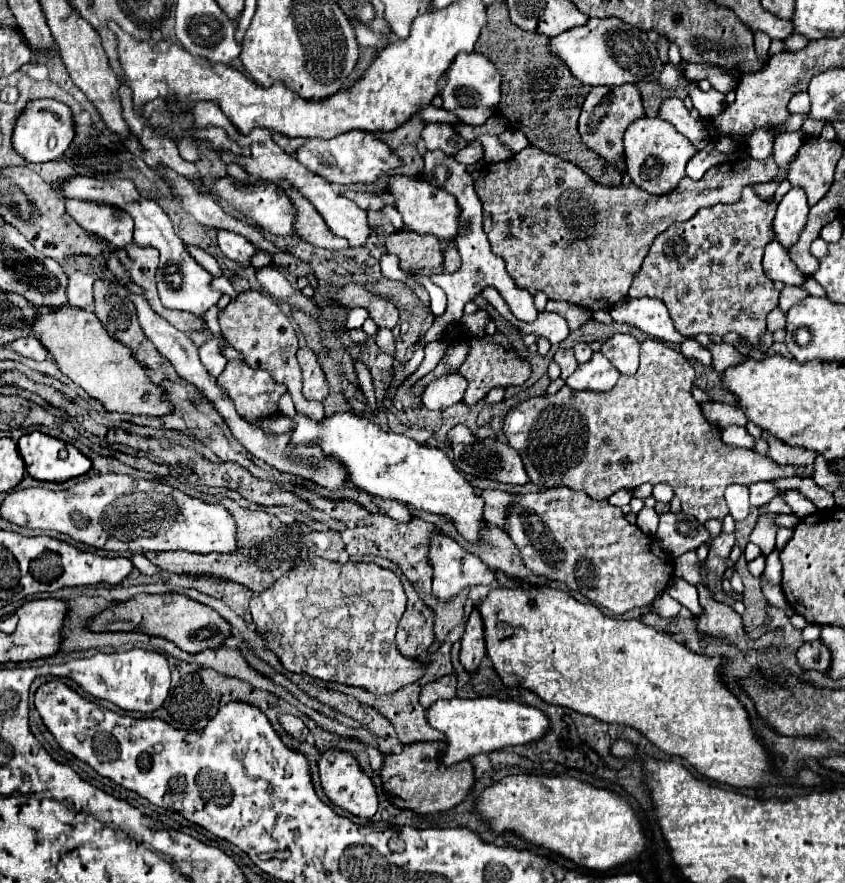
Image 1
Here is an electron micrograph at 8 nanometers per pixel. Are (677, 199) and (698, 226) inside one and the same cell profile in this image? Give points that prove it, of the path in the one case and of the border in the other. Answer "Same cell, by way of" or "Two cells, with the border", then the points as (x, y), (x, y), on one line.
Two cells, with the border (636, 276), (656, 236), (659, 236), (672, 224), (690, 220), (702, 208), (711, 208), (716, 204), (739, 202), (743, 189), (751, 187)

